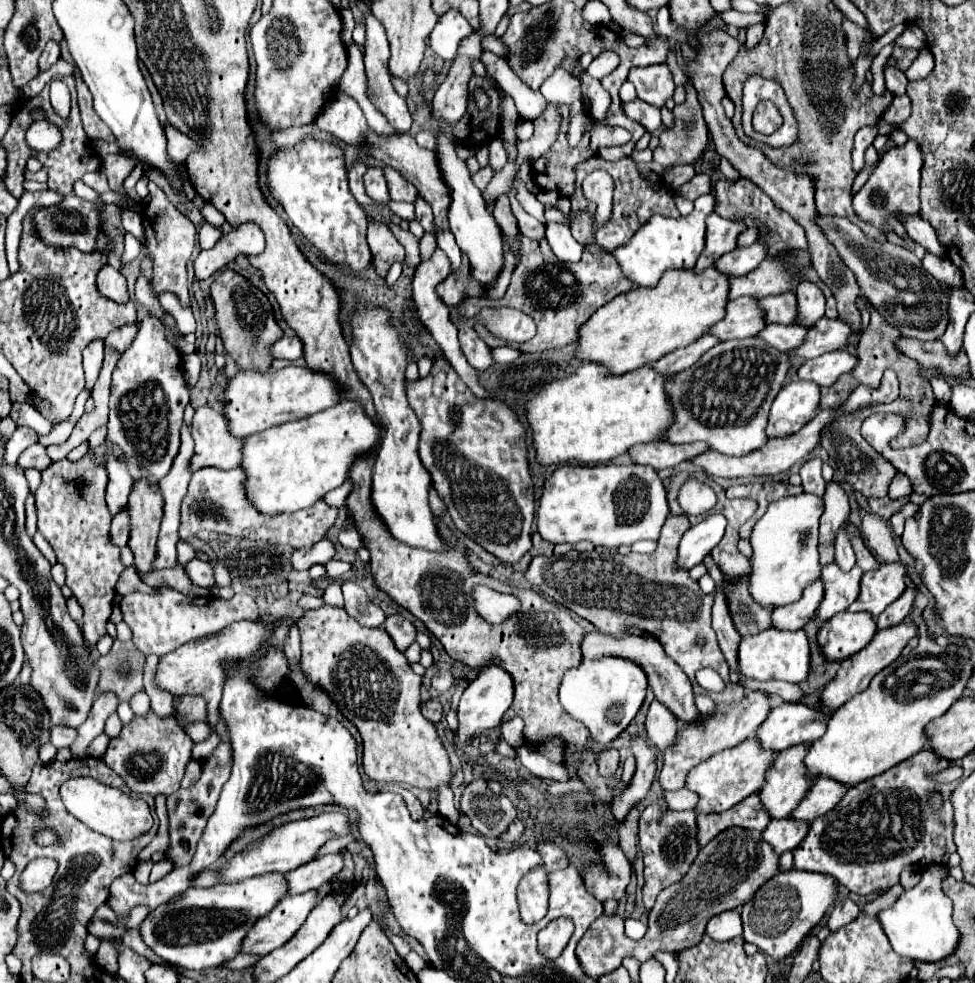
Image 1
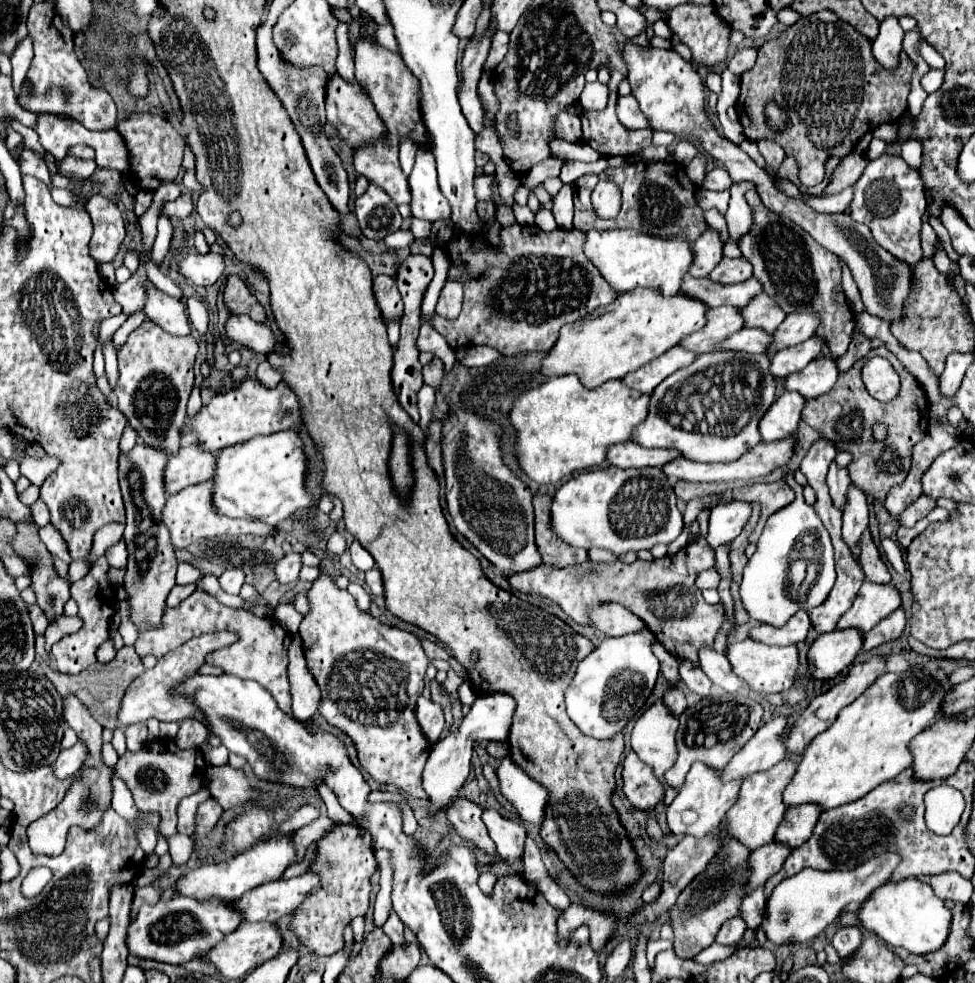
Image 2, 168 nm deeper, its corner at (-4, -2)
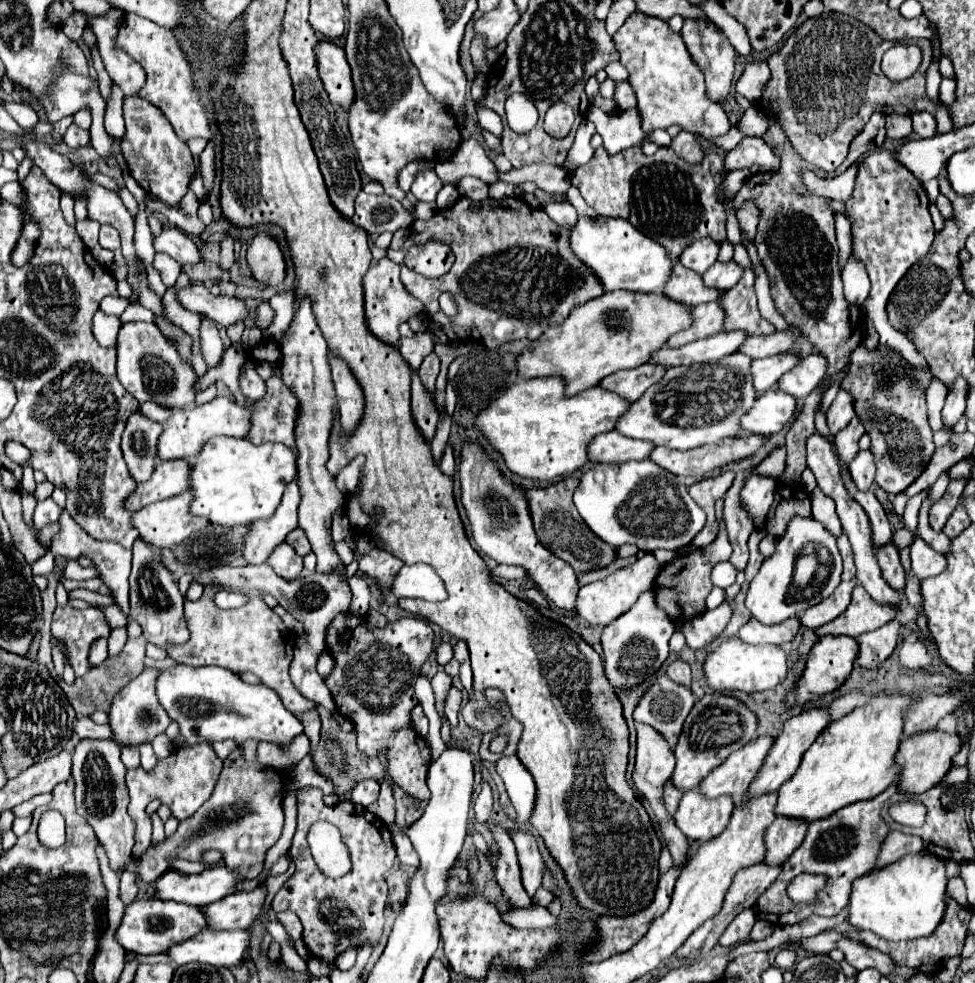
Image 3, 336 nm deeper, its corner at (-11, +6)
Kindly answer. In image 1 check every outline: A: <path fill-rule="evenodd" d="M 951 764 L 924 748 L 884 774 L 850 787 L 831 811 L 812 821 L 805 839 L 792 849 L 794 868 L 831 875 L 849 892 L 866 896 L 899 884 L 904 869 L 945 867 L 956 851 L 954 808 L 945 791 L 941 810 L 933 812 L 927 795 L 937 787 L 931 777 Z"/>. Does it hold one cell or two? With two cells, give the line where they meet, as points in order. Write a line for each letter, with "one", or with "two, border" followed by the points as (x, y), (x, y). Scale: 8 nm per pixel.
A: one

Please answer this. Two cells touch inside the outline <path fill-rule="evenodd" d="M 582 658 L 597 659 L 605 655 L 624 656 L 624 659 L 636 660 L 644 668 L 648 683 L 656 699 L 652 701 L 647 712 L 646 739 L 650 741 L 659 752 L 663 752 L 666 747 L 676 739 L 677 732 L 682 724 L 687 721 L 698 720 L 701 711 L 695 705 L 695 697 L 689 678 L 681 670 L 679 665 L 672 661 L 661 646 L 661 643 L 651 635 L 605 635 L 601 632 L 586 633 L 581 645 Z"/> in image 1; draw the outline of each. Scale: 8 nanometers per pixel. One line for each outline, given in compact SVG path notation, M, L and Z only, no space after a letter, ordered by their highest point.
M601 632L586 633L581 645L582 658L597 659L605 655L624 656L624 659L636 660L644 668L648 683L656 701L669 708L673 715L677 717L679 724L686 724L687 721L698 720L701 711L695 705L695 697L689 678L681 670L679 665L672 661L661 646L661 643L651 635L643 634L642 636L634 635L605 635Z
M652 701L648 711L645 721L646 739L662 753L676 739L681 724L672 711L659 701Z

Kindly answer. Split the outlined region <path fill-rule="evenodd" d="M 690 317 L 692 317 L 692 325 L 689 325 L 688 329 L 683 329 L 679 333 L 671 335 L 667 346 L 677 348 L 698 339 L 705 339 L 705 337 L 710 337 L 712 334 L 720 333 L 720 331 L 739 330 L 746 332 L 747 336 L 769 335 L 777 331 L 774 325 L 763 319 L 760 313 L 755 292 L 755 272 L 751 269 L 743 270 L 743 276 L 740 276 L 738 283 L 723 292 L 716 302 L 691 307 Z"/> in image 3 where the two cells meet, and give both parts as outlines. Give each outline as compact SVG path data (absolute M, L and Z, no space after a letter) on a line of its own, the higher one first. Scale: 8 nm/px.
M751 269L743 270L738 283L723 292L716 303L724 310L724 332L739 330L746 332L747 336L758 336L777 331L760 313L755 292L755 272Z
M716 302L703 303L691 307L690 317L692 317L692 325L689 325L688 329L683 329L679 333L671 335L667 346L677 348L723 331L724 310Z

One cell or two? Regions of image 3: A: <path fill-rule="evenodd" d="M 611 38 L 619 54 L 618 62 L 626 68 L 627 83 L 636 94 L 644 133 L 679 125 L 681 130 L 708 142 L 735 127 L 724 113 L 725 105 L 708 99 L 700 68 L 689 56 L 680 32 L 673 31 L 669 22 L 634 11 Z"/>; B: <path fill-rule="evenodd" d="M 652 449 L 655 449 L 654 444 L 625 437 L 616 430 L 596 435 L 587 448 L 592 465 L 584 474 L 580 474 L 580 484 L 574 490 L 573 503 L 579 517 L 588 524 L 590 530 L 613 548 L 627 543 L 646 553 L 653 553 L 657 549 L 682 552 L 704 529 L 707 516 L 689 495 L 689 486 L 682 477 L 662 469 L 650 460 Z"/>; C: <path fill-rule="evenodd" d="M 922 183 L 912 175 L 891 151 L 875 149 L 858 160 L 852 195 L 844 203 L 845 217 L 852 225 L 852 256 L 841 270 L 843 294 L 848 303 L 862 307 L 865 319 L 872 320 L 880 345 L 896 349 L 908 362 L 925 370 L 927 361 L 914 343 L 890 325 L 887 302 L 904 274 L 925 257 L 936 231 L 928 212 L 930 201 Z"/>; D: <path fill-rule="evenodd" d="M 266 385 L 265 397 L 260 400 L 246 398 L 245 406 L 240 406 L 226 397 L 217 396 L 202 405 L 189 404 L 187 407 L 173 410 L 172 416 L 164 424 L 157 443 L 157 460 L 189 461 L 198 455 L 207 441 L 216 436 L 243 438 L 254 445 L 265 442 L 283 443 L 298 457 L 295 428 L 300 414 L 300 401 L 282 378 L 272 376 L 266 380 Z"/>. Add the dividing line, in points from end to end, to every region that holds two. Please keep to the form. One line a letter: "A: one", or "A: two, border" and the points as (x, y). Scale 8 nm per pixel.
A: one
B: two, border (648, 458), (627, 460), (621, 463), (597, 462), (592, 464)
C: two, border (852, 255), (862, 265), (870, 281), (868, 294), (861, 306)
D: two, border (245, 405), (249, 412), (250, 424), (247, 433), (242, 437)

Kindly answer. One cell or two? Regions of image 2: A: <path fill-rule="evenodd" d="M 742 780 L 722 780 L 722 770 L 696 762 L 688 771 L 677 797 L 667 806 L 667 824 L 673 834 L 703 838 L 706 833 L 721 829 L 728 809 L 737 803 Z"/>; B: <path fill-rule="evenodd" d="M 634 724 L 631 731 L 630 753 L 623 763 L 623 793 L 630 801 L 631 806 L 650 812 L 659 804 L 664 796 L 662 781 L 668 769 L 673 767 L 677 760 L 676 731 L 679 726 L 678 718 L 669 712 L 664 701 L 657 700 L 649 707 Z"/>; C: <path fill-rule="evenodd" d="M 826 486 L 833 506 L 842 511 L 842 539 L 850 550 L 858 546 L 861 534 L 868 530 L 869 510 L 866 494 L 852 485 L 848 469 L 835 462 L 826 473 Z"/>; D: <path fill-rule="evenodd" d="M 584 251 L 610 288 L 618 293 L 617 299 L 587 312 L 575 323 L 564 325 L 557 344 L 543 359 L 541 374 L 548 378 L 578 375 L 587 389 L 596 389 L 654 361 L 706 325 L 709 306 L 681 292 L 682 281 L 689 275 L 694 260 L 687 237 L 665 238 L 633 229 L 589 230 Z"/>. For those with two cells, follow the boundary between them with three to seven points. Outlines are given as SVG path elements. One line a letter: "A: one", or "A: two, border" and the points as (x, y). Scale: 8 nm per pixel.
A: one
B: two, border (631, 750), (650, 766), (654, 775), (662, 780)
C: two, border (851, 483), (845, 493), (845, 504), (842, 512)
D: two, border (680, 292), (663, 295), (655, 287), (636, 287), (618, 294)

